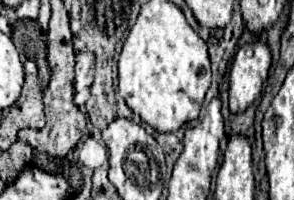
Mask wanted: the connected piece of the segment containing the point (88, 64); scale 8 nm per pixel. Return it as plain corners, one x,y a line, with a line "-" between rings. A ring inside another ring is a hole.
91,52
87,54
77,54
77,64
75,64
75,92
81,92
91,86
95,74
95,58

